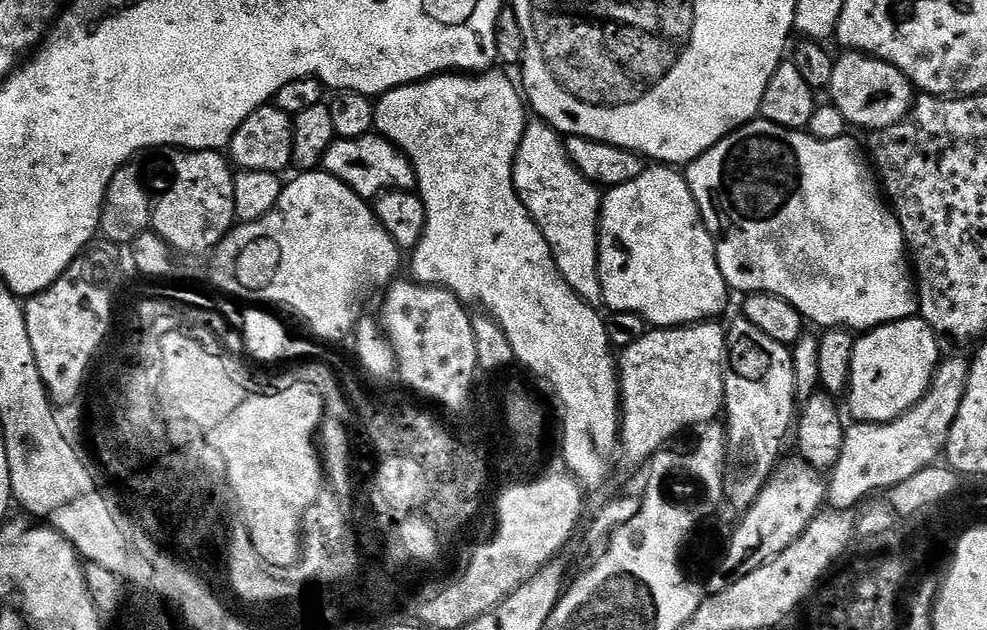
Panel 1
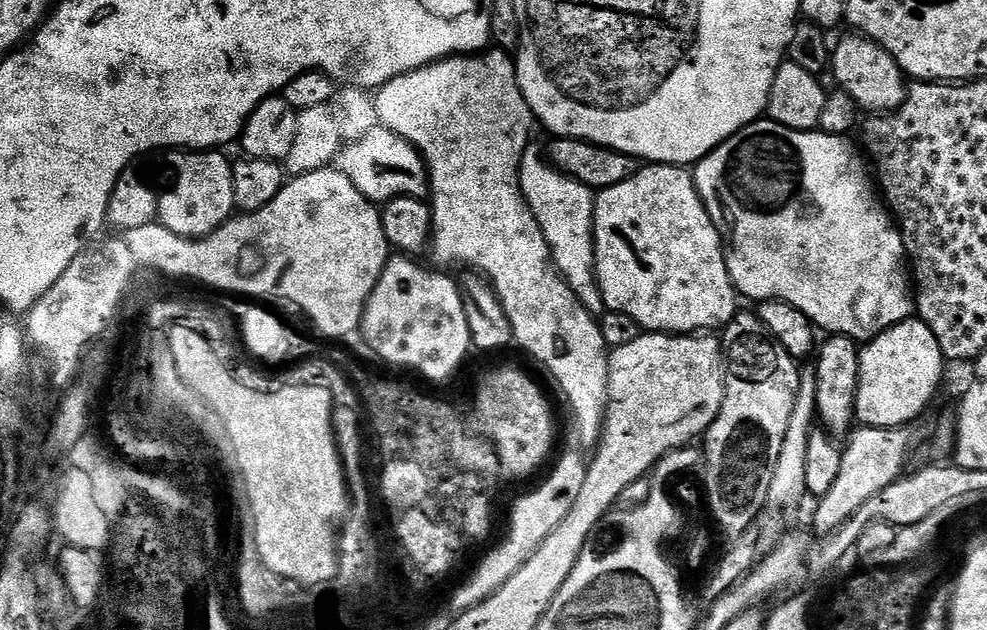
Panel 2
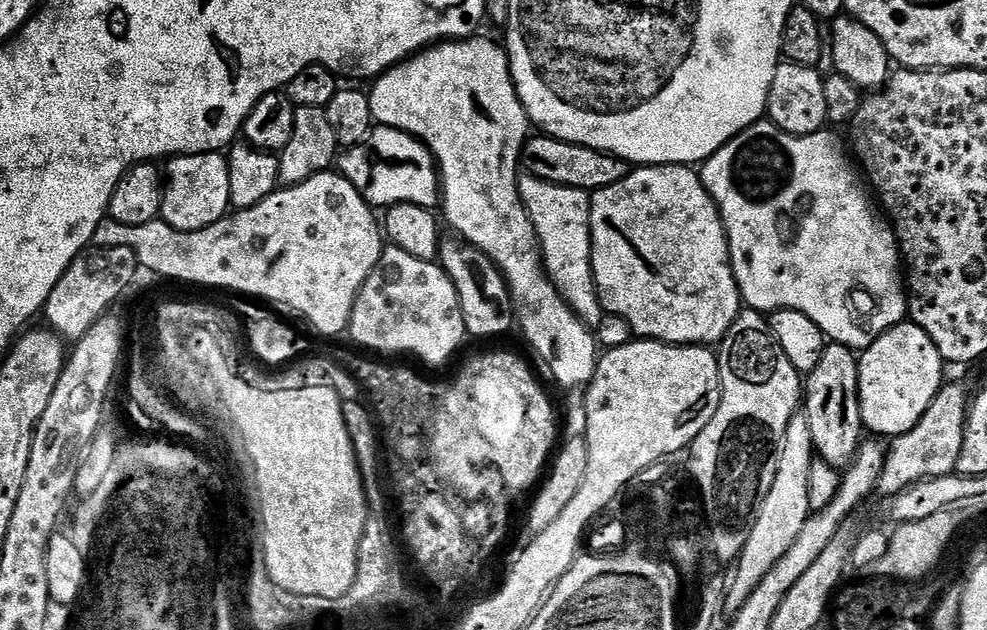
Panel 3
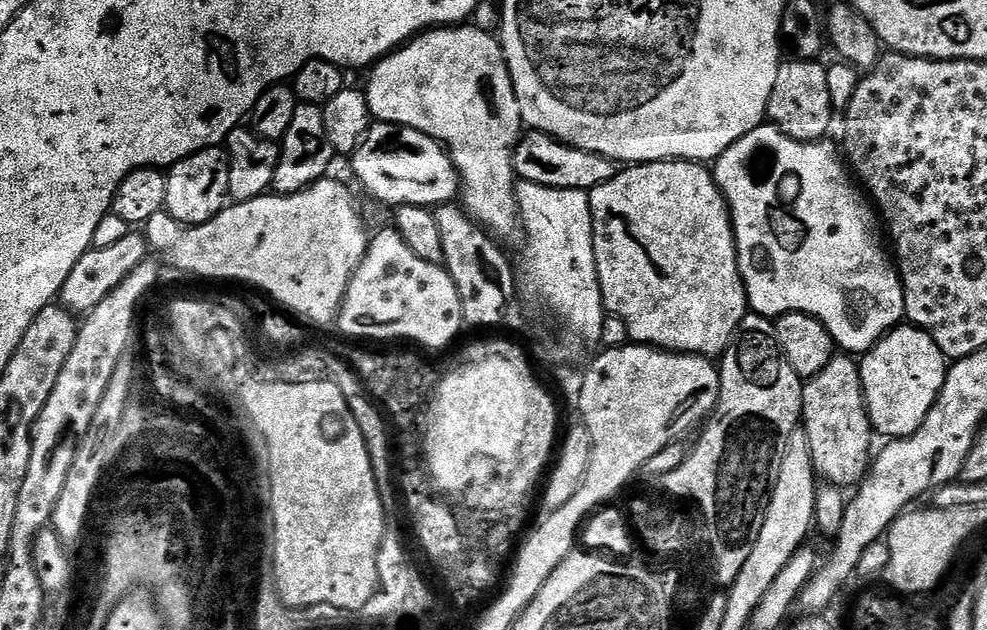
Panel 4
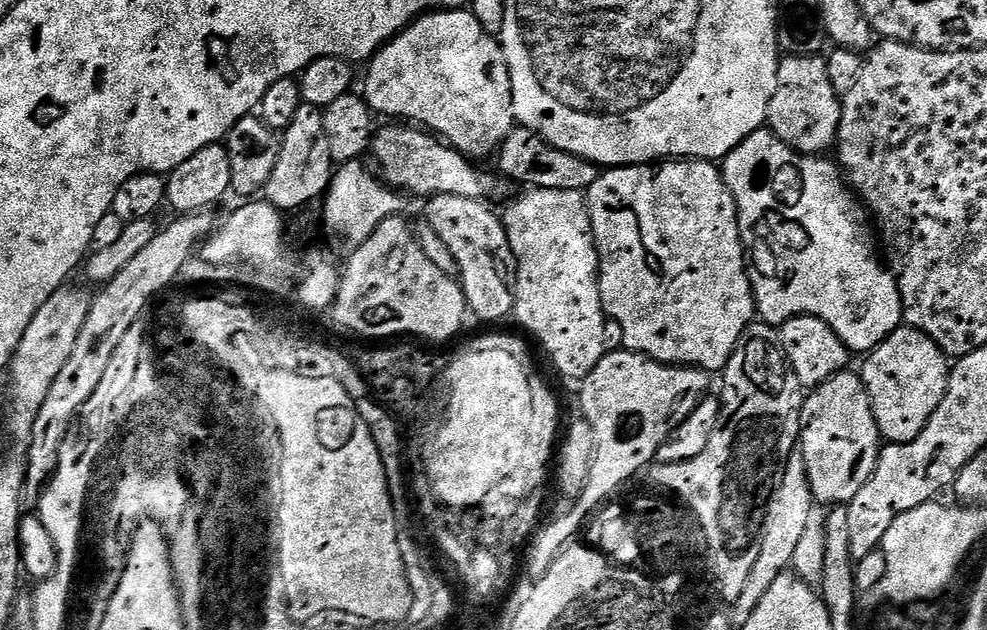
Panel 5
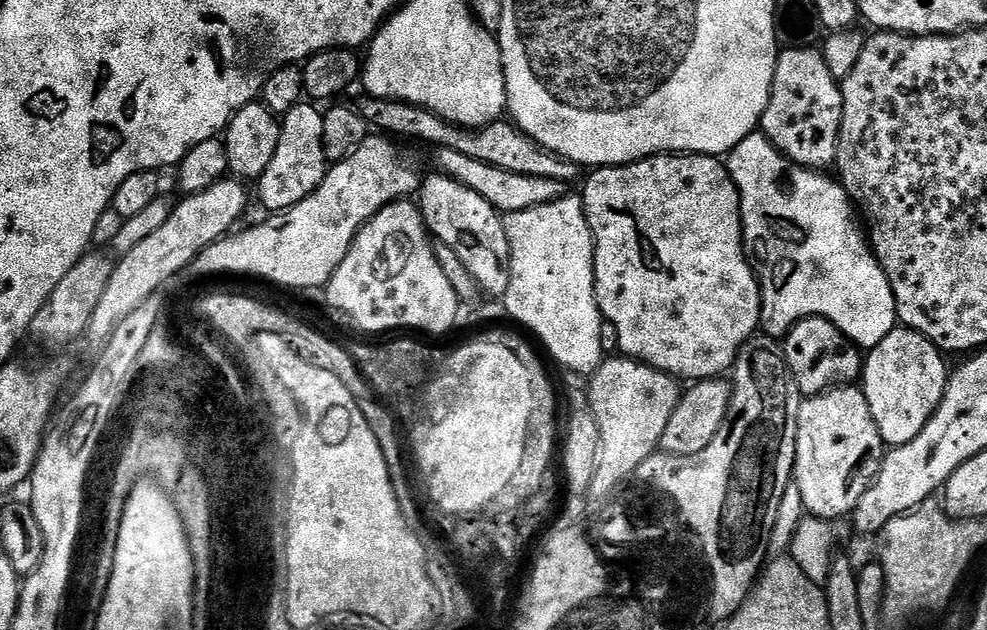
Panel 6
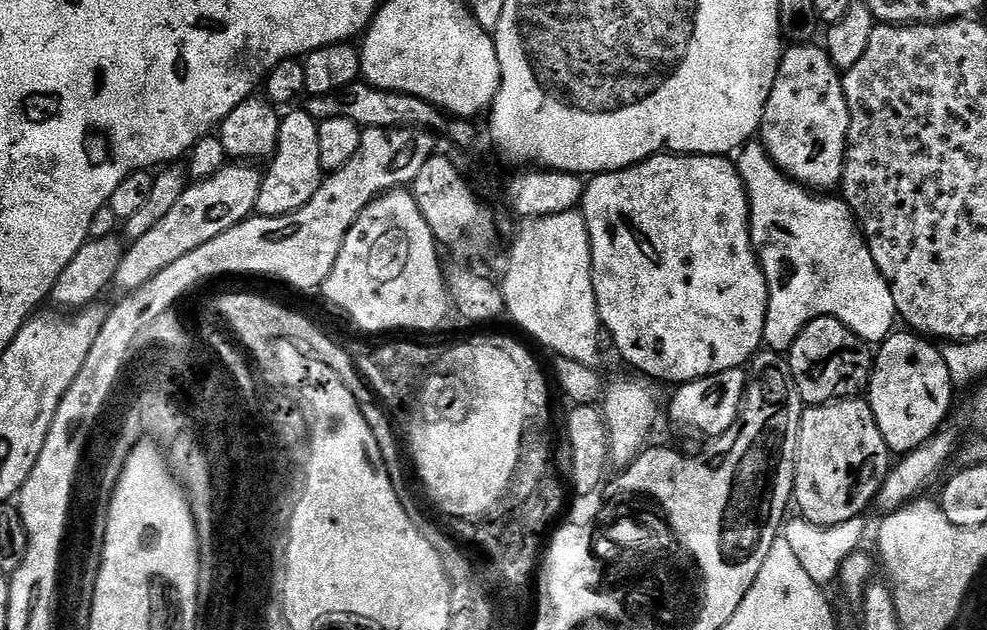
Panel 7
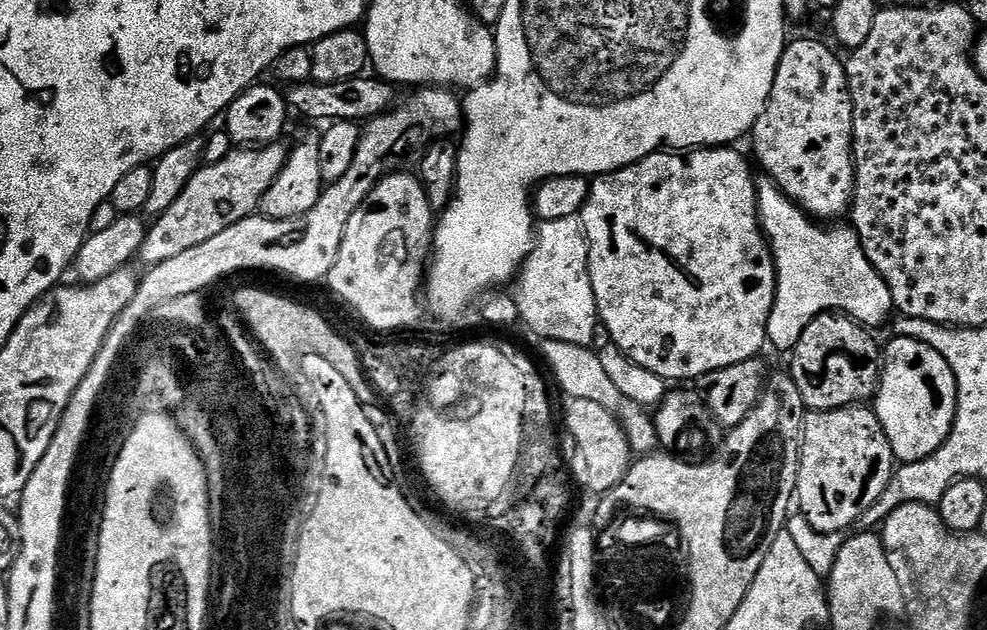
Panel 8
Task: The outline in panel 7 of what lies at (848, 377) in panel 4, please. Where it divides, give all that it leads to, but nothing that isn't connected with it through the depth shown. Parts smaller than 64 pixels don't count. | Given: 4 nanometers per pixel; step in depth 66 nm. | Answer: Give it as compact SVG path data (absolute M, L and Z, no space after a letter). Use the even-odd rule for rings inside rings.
M849 398L832 400L828 404L813 404L805 407L800 423L798 454L796 455L796 490L794 504L800 507L799 515L814 522L819 528L838 526L850 518L860 516L868 503L880 495L880 487L890 471L890 453L882 430L878 430L876 419L867 399Z

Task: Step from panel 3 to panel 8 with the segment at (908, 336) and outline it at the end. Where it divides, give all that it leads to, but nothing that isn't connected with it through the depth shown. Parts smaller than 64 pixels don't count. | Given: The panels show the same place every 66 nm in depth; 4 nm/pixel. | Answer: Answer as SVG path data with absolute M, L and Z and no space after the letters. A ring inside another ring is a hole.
M896 336L882 348L880 387L874 411L900 464L917 464L930 458L952 433L956 417L956 379L950 362L930 346L914 338Z

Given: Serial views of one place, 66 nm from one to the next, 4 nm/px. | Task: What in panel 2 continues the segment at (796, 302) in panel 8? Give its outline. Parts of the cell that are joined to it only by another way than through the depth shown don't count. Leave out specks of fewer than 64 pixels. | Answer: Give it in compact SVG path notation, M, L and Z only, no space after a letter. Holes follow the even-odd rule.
M761 118L755 120L753 124L747 124L726 142L717 146L713 152L697 160L694 165L694 179L698 194L707 208L716 210L720 204L721 210L724 211L724 220L728 223L728 232L726 228L728 273L732 279L732 285L736 287L737 293L741 297L749 296L750 299L756 300L755 302L780 300L784 304L802 310L802 314L806 314L806 318L810 318L817 329L825 328L828 334L849 336L850 339L857 342L867 342L879 332L885 332L887 328L893 328L895 324L901 324L903 320L909 319L914 312L914 300L910 295L910 276L906 271L904 239L900 237L899 227L894 223L889 209L878 199L873 177L870 175L861 153L859 151L856 153L852 149L850 141L851 139L831 136L819 130L810 132L790 130L778 122Z

